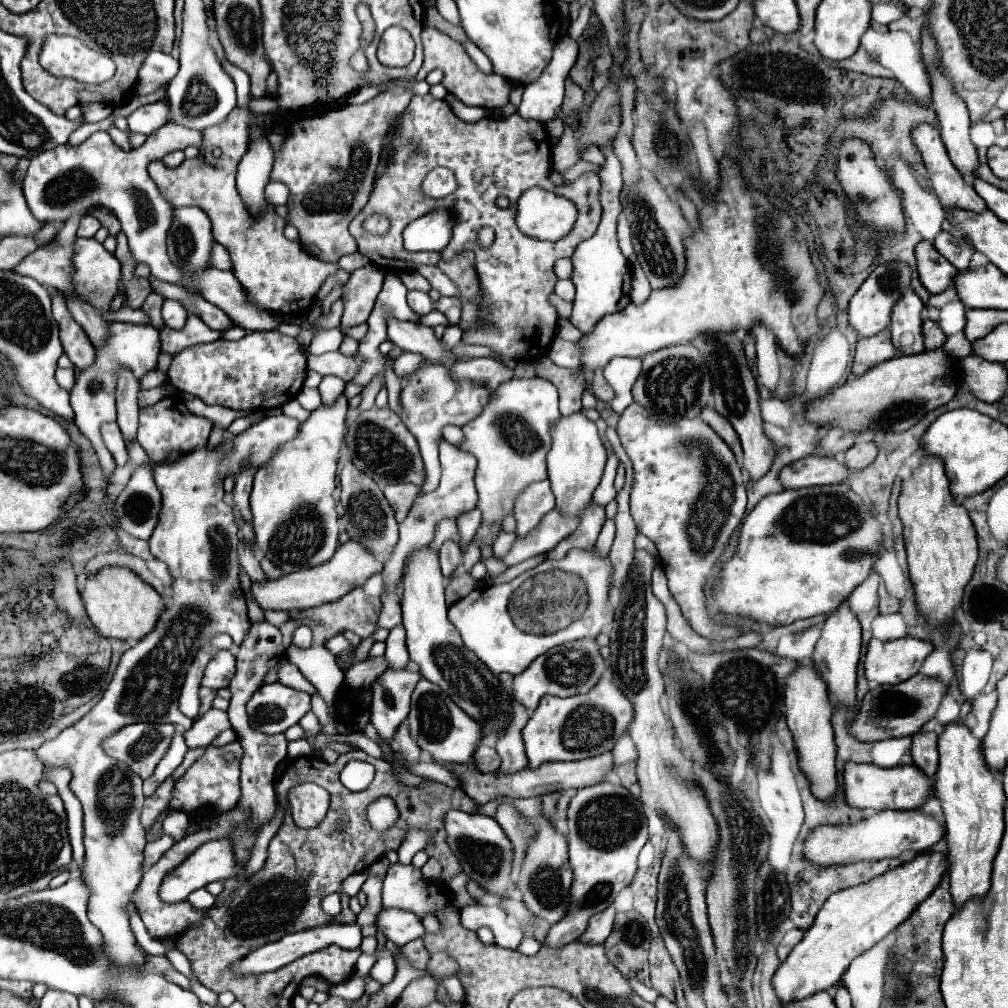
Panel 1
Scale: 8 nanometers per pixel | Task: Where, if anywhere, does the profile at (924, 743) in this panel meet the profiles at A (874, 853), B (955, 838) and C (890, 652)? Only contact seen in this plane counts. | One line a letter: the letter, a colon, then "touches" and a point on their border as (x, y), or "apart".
A: apart
B: touches (938, 758)
C: apart

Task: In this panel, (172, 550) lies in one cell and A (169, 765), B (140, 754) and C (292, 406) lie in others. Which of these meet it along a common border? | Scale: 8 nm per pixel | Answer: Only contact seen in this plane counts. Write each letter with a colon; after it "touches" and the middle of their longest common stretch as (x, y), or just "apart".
A: touches (142, 789)
B: touches (125, 726)
C: touches (292, 417)

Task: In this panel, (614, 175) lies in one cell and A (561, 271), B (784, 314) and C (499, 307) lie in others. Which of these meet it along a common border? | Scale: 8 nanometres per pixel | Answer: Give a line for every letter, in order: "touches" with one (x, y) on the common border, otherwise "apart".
A: touches (572, 267)
B: touches (606, 314)
C: touches (599, 220)

